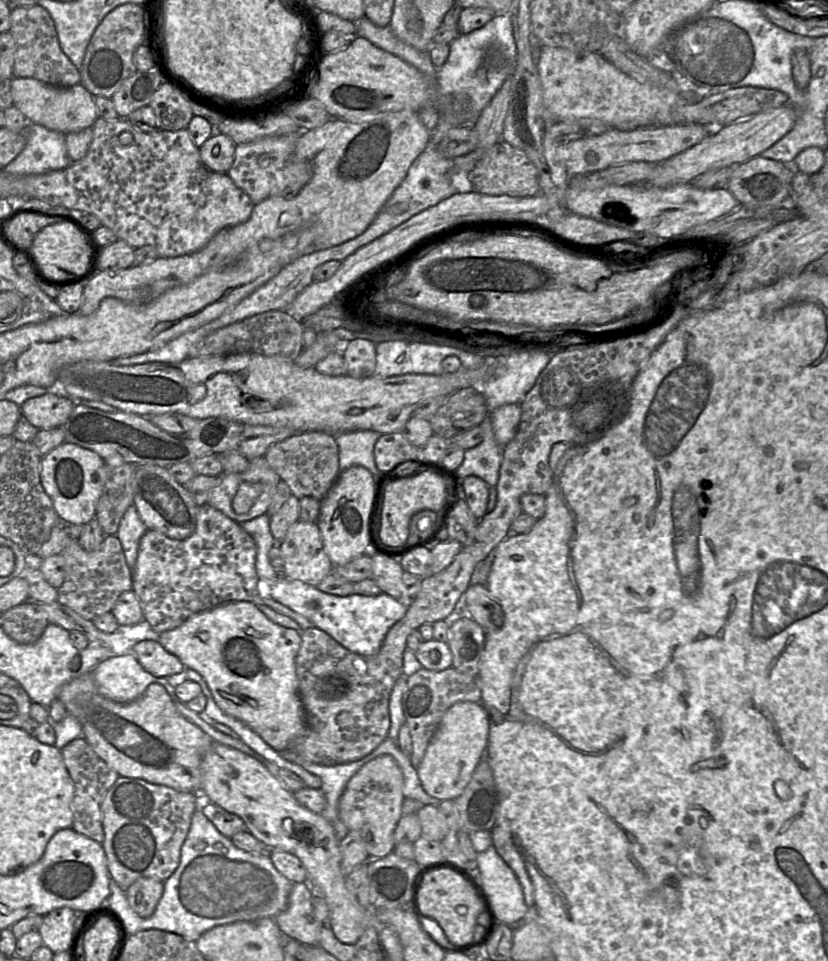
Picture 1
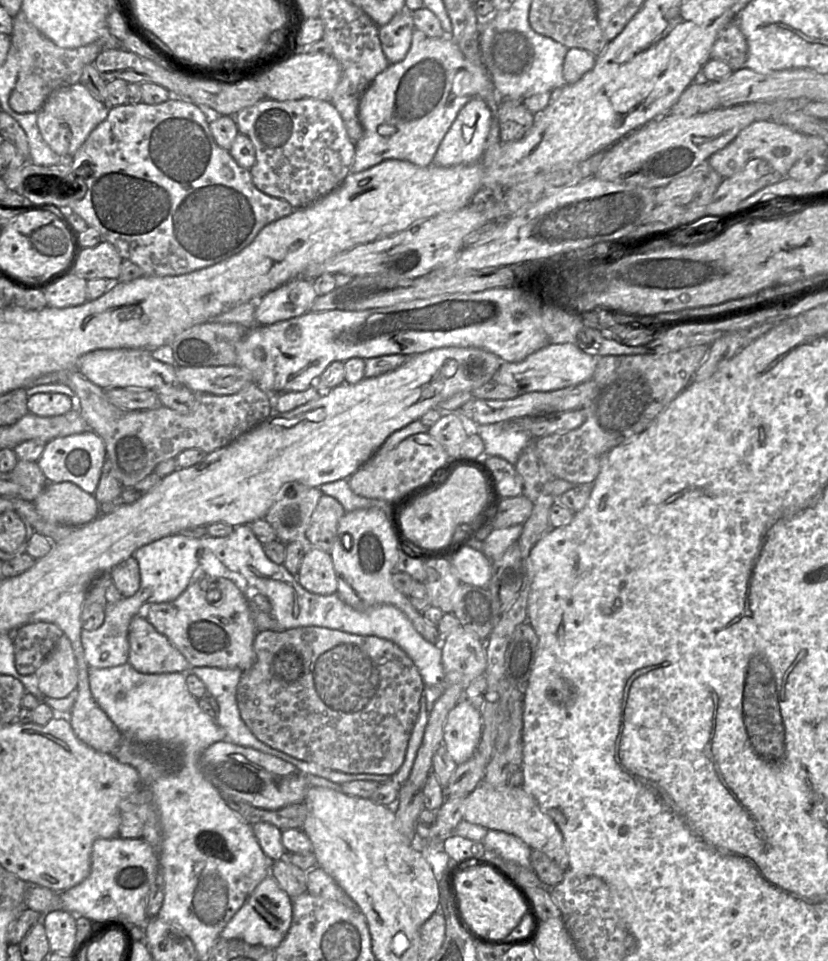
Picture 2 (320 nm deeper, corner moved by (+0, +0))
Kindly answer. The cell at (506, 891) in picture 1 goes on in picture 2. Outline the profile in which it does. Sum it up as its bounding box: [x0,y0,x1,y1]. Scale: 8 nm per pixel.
[482,830,531,868]

